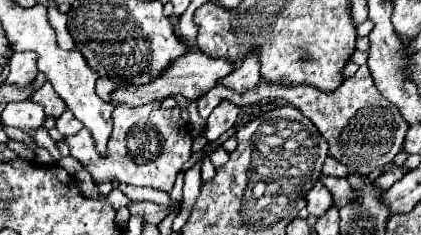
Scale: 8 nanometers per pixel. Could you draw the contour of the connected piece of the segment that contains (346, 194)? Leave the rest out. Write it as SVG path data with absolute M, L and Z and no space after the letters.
M321 175L319 181L331 191L333 195L333 205L335 207L343 207L349 199L355 199L355 191L351 189L351 185L347 178L327 177L327 175Z

